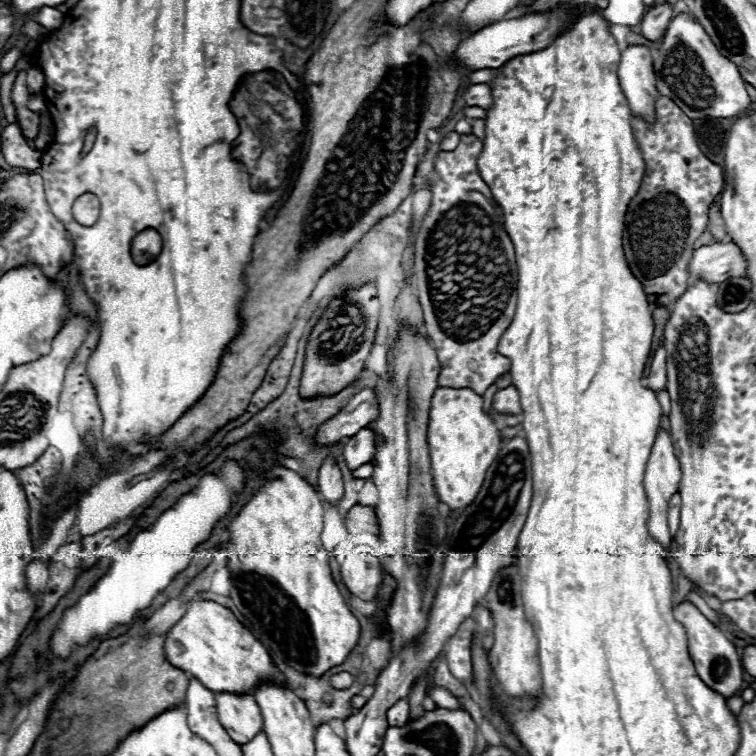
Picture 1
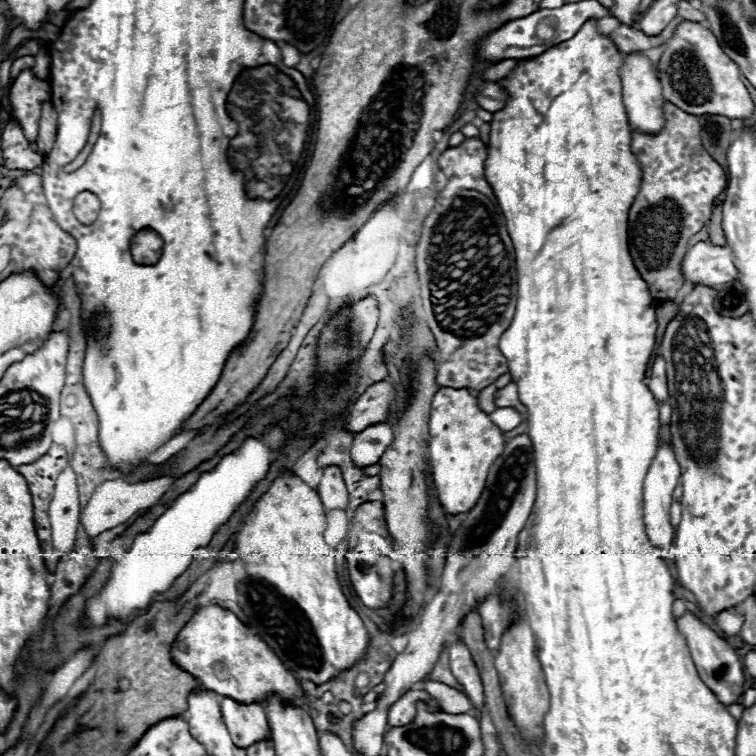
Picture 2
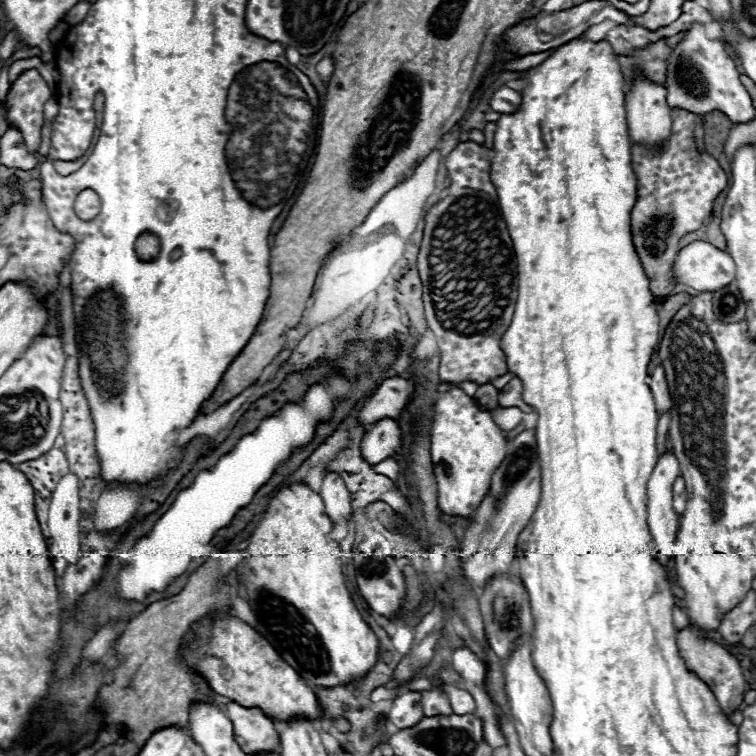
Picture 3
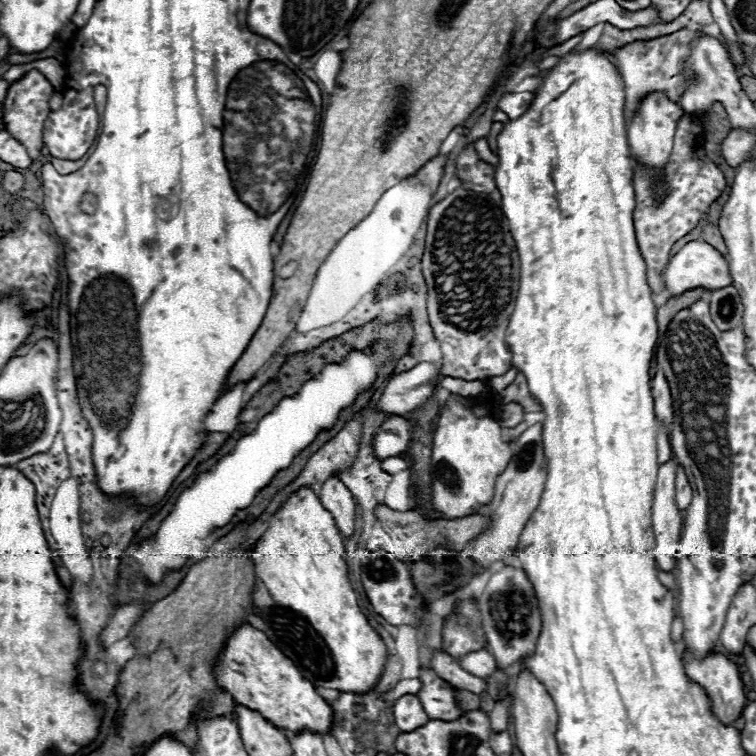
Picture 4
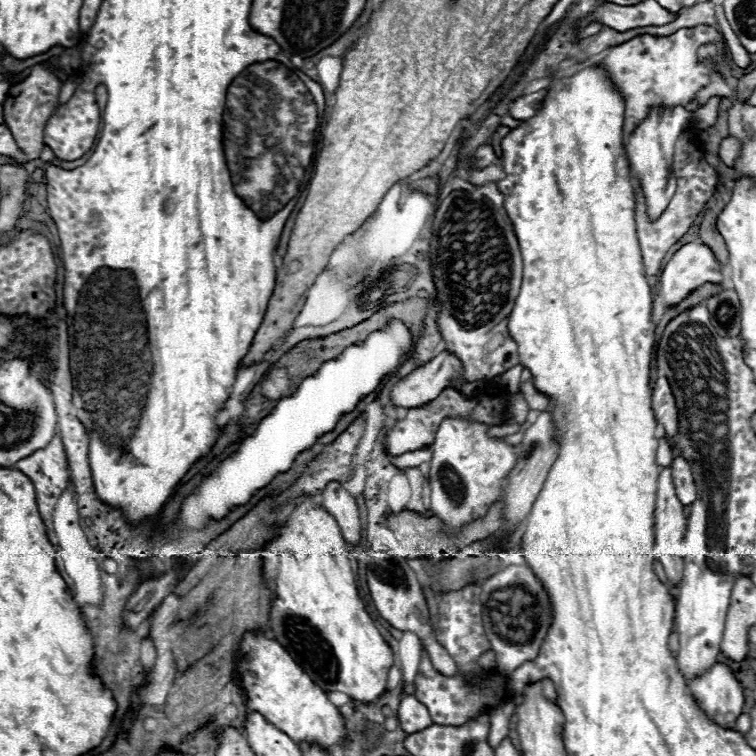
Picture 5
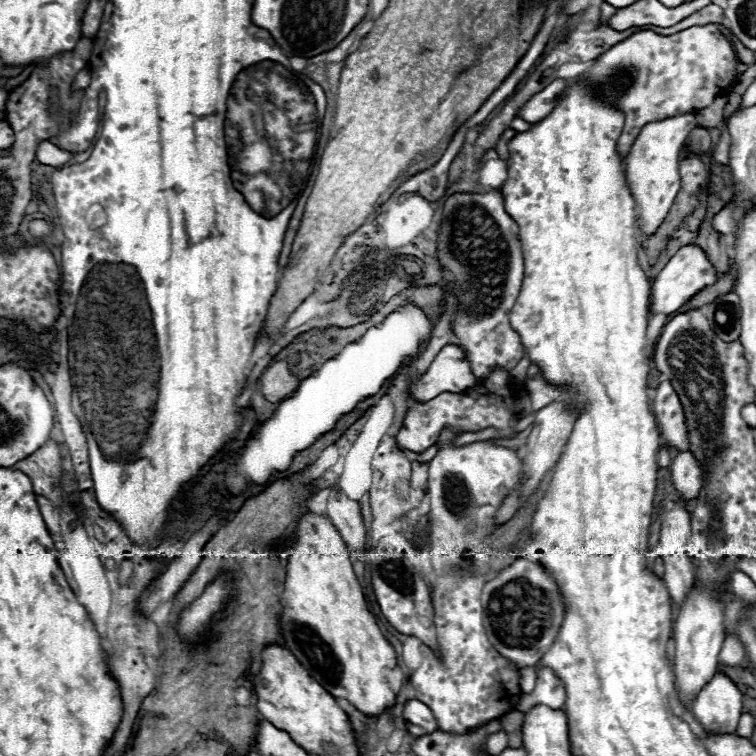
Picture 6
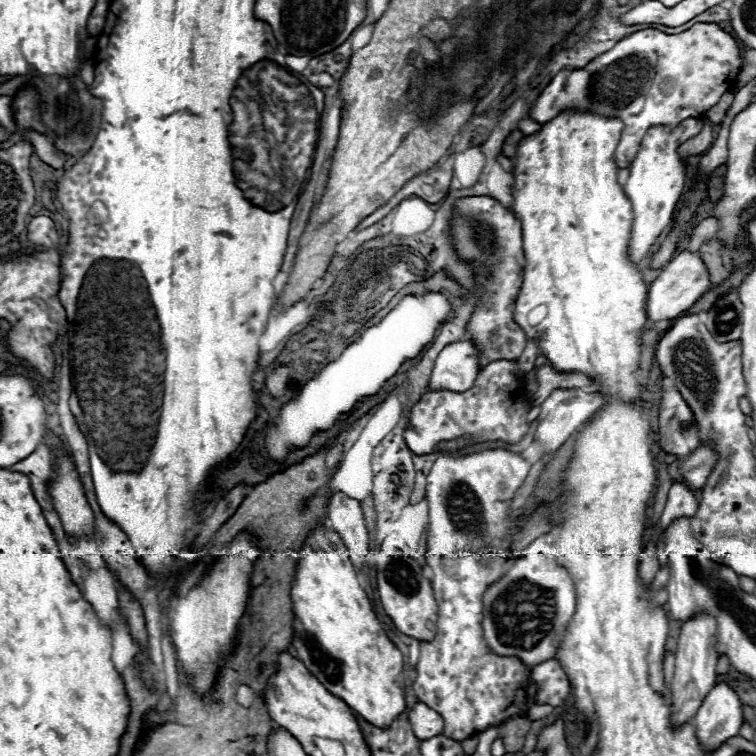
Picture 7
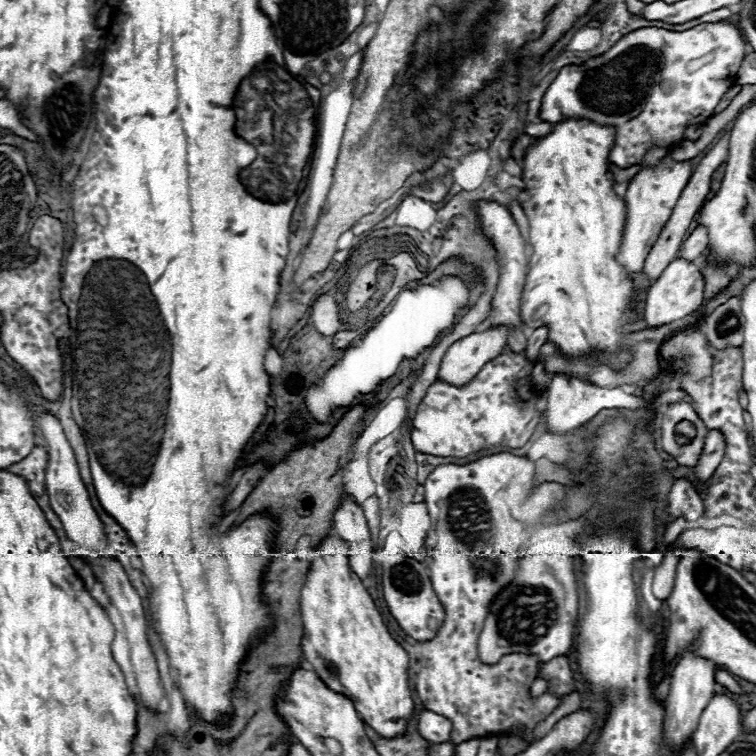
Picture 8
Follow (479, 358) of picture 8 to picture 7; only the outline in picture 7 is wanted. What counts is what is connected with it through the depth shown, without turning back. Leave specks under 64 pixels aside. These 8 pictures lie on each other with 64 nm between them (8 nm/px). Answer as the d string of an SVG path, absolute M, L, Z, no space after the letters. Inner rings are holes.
M470 338L448 344L436 358L428 390L468 390L478 376L478 360L480 352Z

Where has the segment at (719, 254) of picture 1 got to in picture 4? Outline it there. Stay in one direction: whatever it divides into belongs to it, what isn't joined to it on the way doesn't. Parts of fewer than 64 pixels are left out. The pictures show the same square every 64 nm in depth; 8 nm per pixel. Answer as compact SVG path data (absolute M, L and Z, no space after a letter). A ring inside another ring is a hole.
M694 240L688 242L684 248L680 248L668 262L664 270L664 288L670 294L670 298L684 294L686 290L694 288L708 288L708 290L718 290L724 288L732 282L730 272L728 272L728 262L724 256L720 256L718 250L714 250L708 242L704 240Z

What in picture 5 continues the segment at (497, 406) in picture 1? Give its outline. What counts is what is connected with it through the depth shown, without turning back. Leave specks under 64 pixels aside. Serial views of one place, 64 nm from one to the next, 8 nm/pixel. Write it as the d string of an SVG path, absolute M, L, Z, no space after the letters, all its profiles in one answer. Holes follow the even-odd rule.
M528 372L524 374L524 382L520 384L520 392L524 394L530 410L540 410L542 412L542 410L546 410L550 406L550 398L546 394L542 394L542 392L536 390L536 386L532 384Z

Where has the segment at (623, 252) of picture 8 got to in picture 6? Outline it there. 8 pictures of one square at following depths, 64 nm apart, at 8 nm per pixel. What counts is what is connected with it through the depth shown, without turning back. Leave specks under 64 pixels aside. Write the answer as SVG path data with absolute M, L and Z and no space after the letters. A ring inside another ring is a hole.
M678 114L674 118L650 122L642 128L640 136L630 148L630 154L626 156L626 180L630 186L632 198L636 200L636 212L638 212L636 224L638 224L640 236L652 236L658 230L658 226L666 220L676 200L676 194L680 192L678 152L694 128L698 128L694 114Z

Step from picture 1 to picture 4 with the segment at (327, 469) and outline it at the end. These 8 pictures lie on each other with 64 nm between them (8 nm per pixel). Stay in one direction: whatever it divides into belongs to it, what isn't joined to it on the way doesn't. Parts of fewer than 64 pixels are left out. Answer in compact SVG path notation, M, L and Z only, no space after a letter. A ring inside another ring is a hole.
M328 478L318 496L322 506L334 516L336 526L344 538L350 538L356 524L356 500L352 492L342 484L340 478Z

